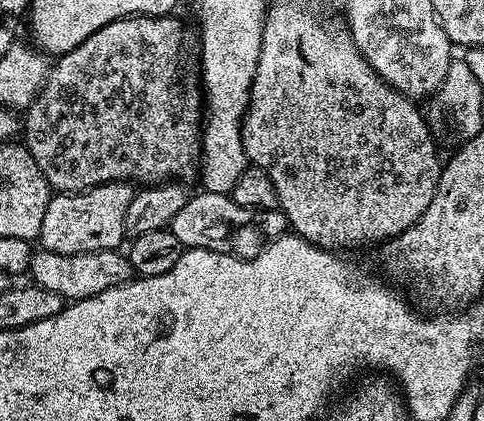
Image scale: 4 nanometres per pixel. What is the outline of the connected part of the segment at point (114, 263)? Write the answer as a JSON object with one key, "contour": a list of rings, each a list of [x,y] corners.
{"contour":[[[38,249],[29,262],[27,274],[28,277],[33,277],[30,278],[32,285],[47,288],[47,292],[55,292],[60,298],[66,300],[90,298],[99,292],[107,292],[119,284],[128,282],[134,277],[133,265],[120,249],[78,254]]]}

